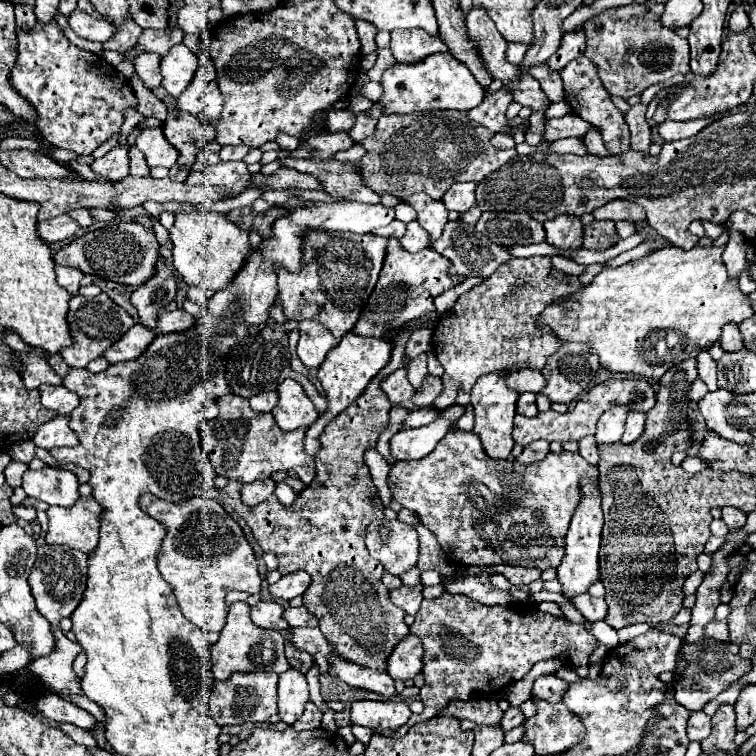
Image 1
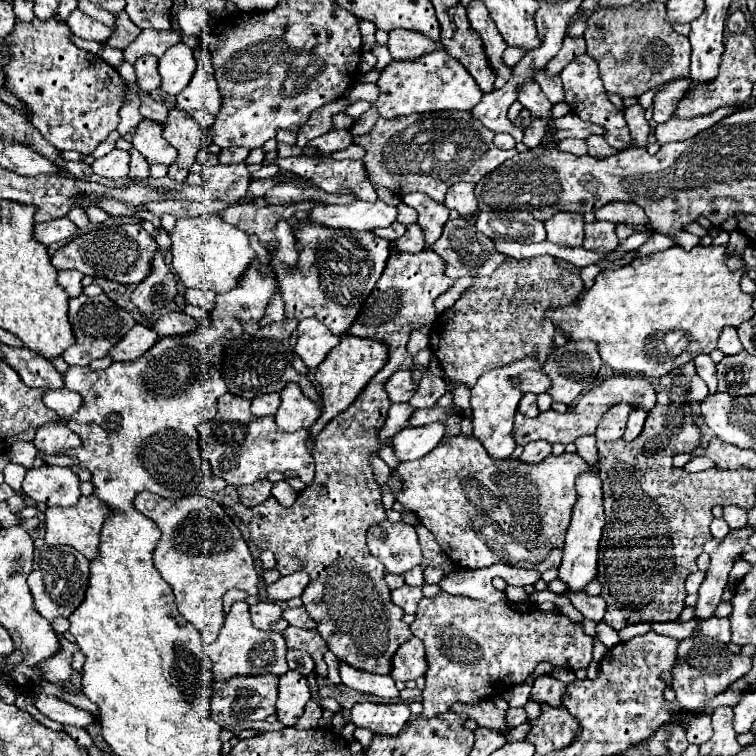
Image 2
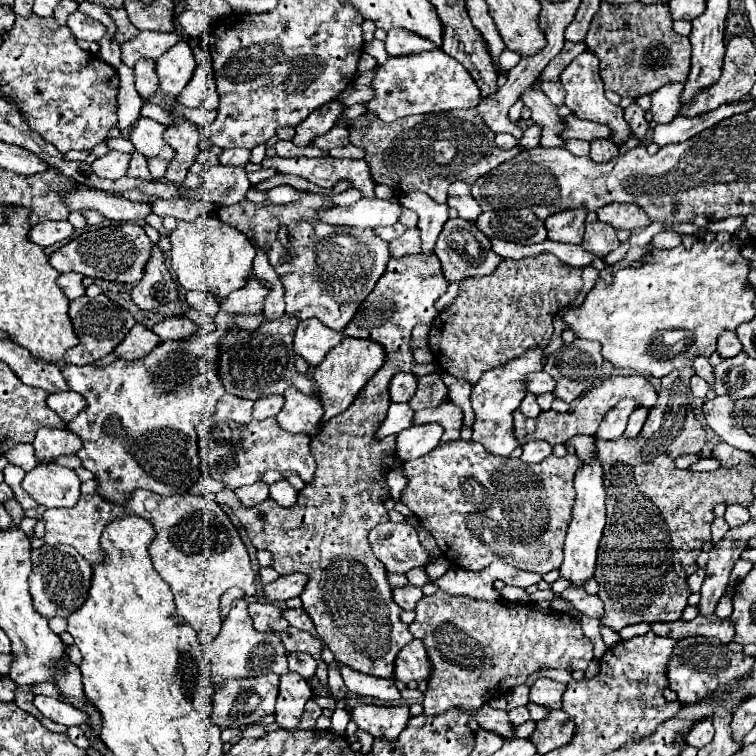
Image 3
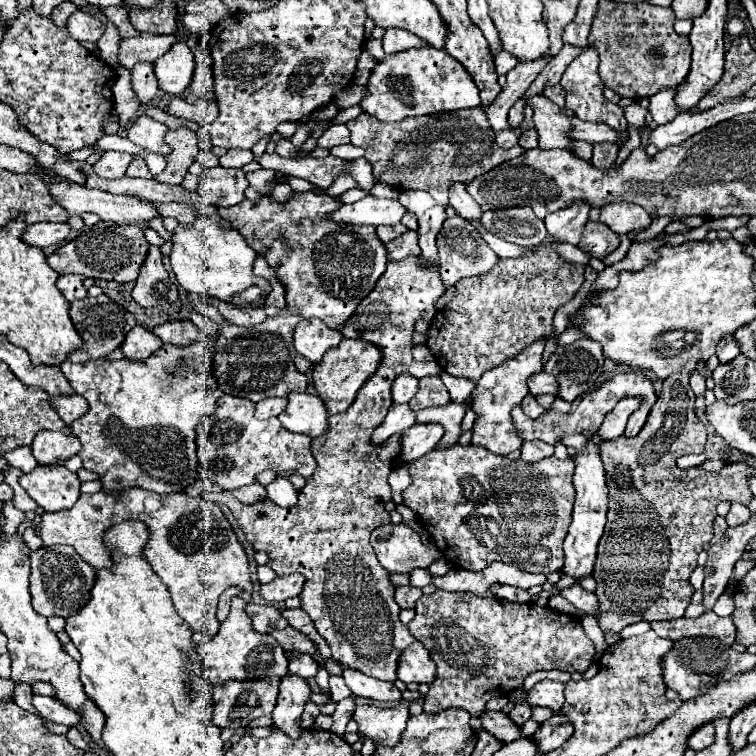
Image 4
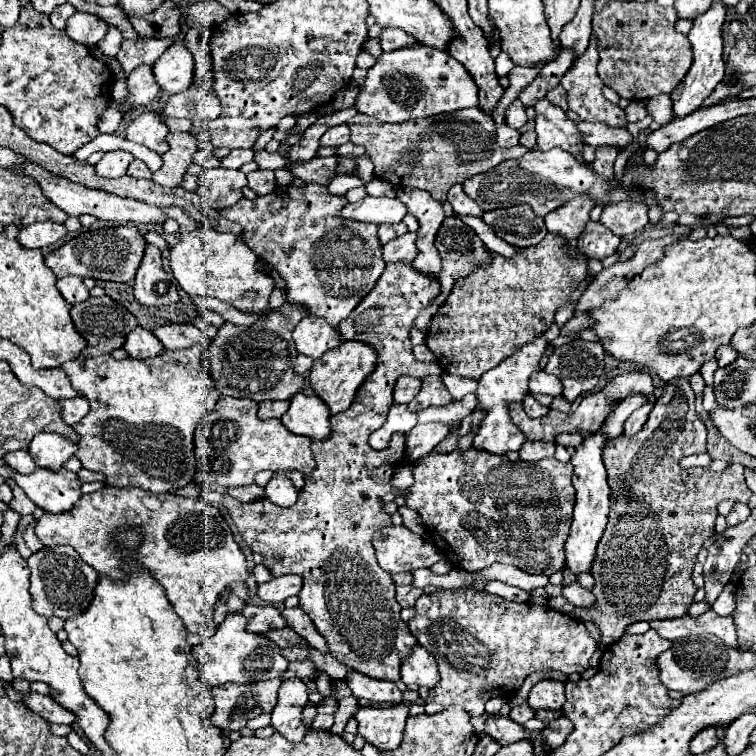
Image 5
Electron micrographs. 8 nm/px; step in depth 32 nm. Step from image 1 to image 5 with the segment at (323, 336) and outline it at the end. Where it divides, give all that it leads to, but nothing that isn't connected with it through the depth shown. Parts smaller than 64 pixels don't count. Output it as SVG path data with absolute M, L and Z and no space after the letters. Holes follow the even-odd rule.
M316 316L298 322L292 336L296 342L296 350L300 354L310 356L312 360L320 360L320 356L326 350L336 348L340 344L340 334L332 326L328 326L322 318Z

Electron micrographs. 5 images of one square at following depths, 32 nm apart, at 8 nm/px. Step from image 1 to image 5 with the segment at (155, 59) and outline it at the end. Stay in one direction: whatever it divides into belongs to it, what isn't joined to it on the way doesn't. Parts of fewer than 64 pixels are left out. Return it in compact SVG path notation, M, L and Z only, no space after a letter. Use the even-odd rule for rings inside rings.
M142 64L140 68L136 68L136 72L128 74L128 90L130 90L130 98L128 102L132 106L148 106L156 94L158 94L158 84L156 78L152 76L152 66Z

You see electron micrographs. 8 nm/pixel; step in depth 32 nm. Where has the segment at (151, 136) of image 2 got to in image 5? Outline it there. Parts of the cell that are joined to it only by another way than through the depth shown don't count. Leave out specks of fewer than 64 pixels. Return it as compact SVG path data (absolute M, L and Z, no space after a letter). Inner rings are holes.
M154 112L138 114L126 128L128 140L142 144L142 146L146 146L158 154L168 152L168 144L164 140L166 134L168 134L168 126Z

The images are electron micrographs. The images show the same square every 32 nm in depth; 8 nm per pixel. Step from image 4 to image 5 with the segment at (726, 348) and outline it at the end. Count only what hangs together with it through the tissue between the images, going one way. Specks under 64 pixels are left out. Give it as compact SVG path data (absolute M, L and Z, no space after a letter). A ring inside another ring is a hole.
M724 344L716 350L716 360L718 360L718 366L728 366L732 360L738 358L738 352L736 348L732 348L730 344Z

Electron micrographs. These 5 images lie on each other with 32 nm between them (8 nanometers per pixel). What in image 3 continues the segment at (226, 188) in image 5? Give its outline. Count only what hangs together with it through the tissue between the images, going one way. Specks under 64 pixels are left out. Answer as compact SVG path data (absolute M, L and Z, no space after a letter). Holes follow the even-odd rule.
M212 166L202 172L202 180L202 188L210 194L210 200L222 206L242 202L250 188L248 174L242 166Z

